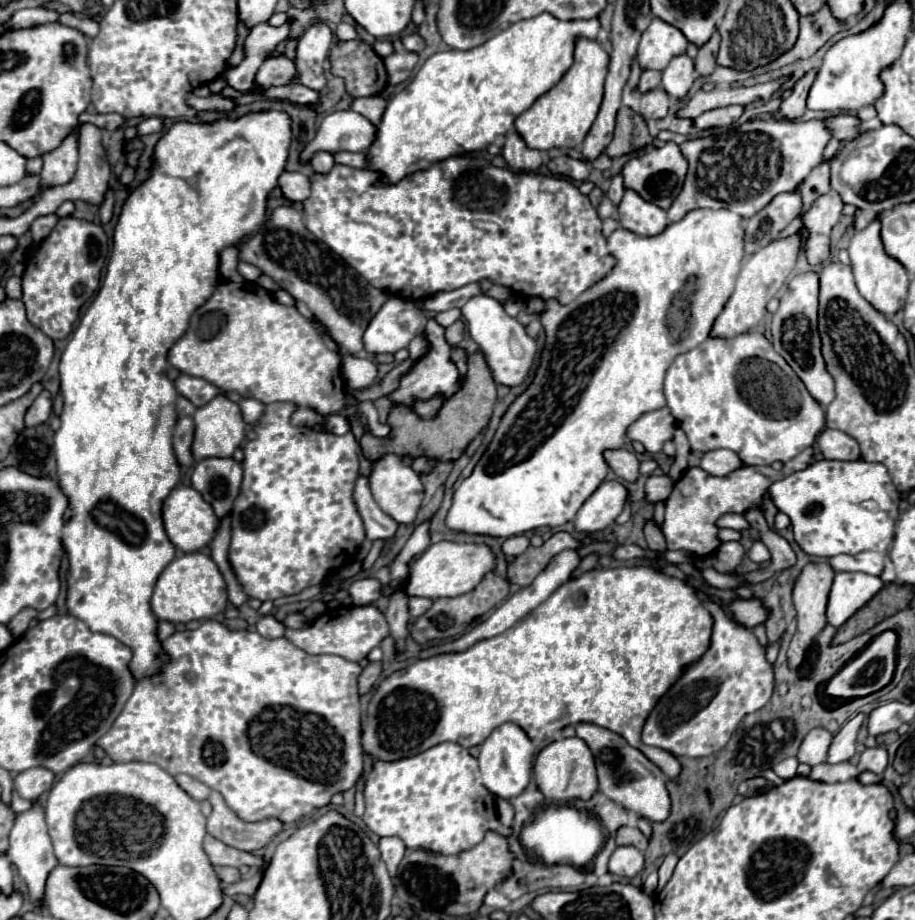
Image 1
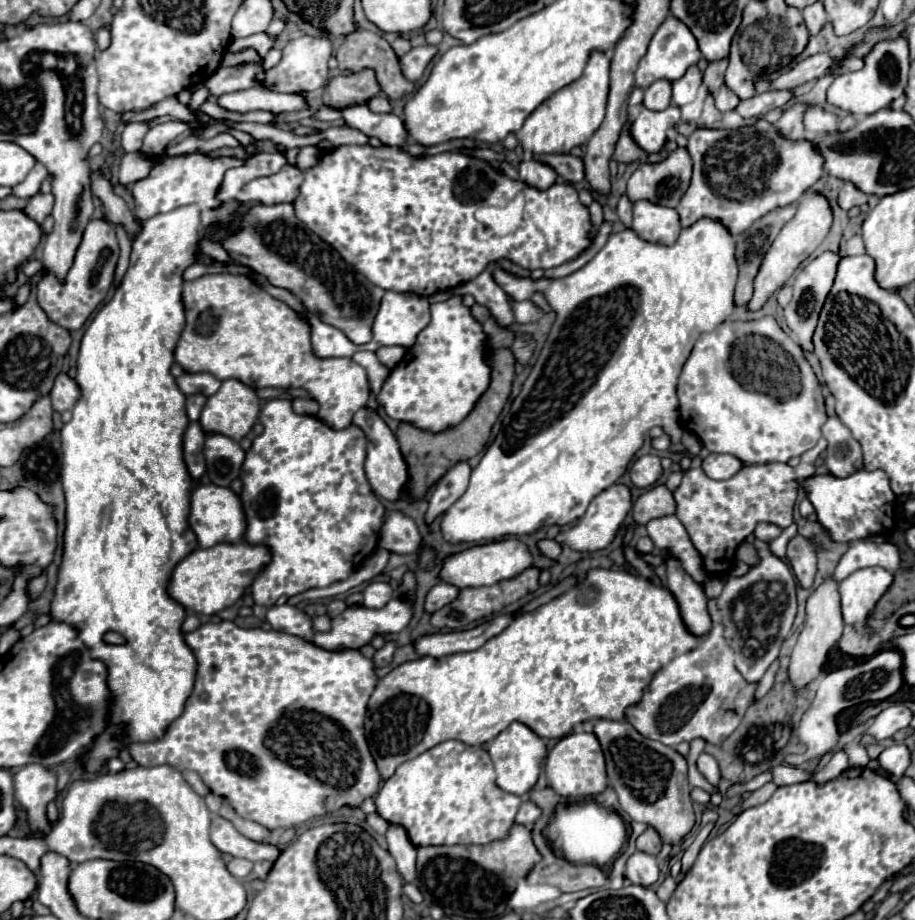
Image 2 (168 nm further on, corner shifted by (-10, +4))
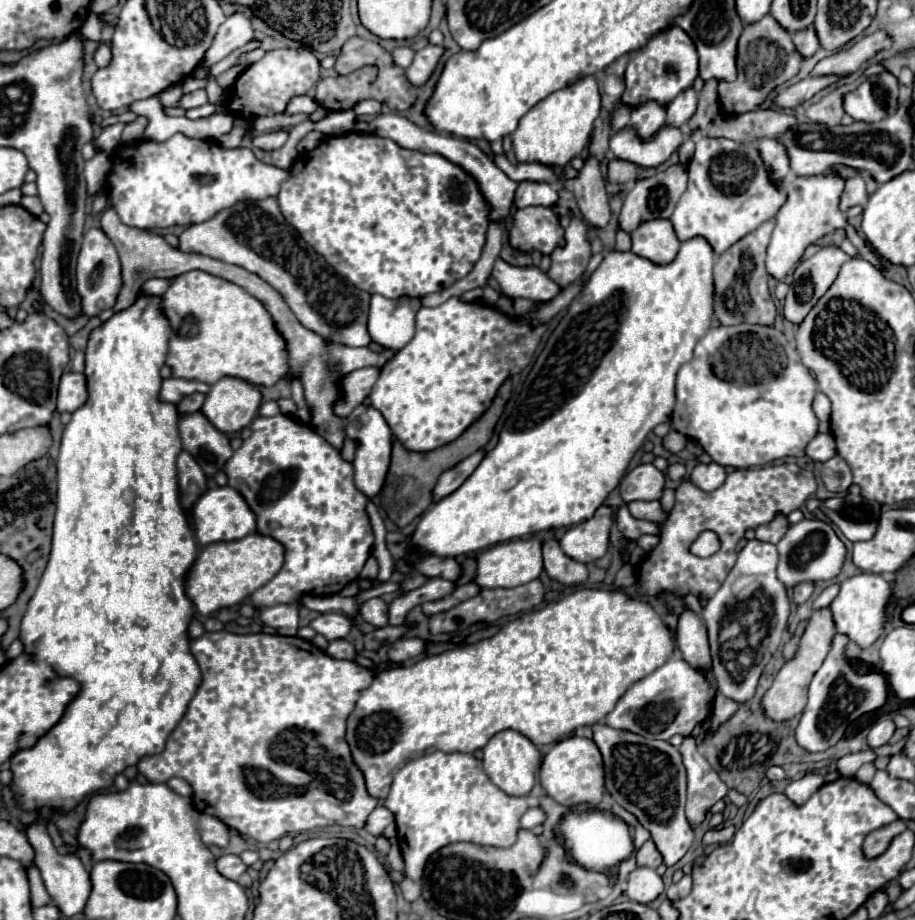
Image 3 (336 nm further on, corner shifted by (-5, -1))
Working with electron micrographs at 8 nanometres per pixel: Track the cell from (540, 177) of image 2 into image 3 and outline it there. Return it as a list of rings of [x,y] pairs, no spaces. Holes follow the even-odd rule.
[[[521,182],[515,192],[515,208],[527,206],[555,206],[559,194],[551,184],[545,182]]]

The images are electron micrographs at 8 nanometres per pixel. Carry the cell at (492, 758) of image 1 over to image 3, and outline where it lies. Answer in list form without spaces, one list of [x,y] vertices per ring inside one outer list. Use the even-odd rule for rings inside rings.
[[[503,730],[495,734],[483,748],[485,774],[491,778],[493,784],[497,784],[503,792],[511,796],[527,796],[531,792],[539,764],[541,764],[541,754],[535,748],[535,744],[515,730]]]

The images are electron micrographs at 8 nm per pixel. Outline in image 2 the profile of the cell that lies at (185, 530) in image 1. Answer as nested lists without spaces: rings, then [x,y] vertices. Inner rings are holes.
[[[212,483],[200,485],[192,491],[188,523],[190,523],[192,531],[196,533],[200,547],[214,547],[224,541],[236,543],[244,537],[244,531],[246,531],[246,519],[244,519],[244,511],[242,511],[242,503],[240,503],[238,495],[232,489],[222,489]],[[240,521],[242,521],[242,525],[240,525]]]

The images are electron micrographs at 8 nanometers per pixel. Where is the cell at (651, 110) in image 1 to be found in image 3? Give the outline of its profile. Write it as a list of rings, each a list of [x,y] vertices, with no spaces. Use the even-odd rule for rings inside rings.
[[[663,126],[661,134],[657,134],[653,142],[641,142],[633,130],[625,128],[609,140],[609,150],[617,160],[627,160],[637,166],[659,166],[669,160],[669,156],[677,152],[683,142],[685,138],[681,136],[681,130],[673,126]]]

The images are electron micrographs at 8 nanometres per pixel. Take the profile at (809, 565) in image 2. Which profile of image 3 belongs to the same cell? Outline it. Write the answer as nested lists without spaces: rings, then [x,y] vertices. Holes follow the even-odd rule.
[[[803,582],[801,586],[795,586],[795,588],[793,588],[793,602],[795,602],[795,604],[803,604],[803,602],[809,600],[811,594],[813,594],[813,584]]]

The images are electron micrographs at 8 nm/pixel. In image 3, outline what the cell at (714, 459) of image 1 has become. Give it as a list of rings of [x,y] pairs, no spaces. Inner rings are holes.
[[[711,462],[711,464],[697,464],[691,472],[691,482],[701,488],[703,492],[713,492],[725,482],[725,468]]]

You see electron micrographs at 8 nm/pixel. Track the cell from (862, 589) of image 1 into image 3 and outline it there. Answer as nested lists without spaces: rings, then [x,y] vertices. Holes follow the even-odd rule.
[[[857,574],[847,578],[841,584],[841,590],[831,604],[837,632],[847,634],[849,640],[859,644],[861,648],[869,648],[883,634],[885,606],[889,598],[891,598],[891,588],[881,574]]]

